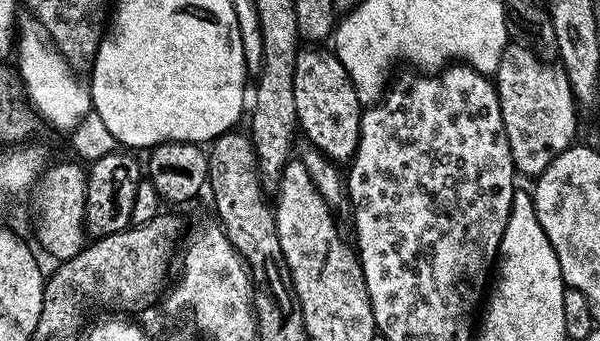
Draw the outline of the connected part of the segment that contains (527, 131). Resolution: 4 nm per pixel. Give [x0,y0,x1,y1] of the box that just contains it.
[495,44,579,176]

